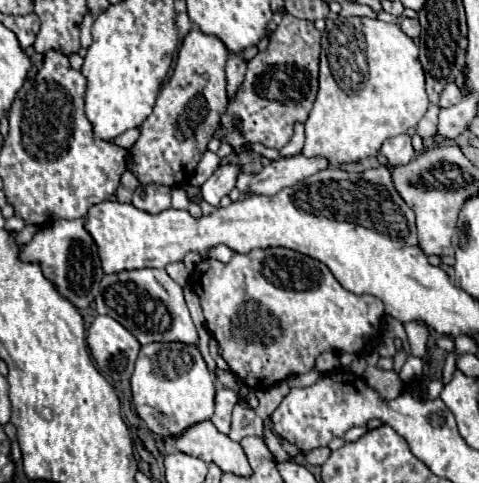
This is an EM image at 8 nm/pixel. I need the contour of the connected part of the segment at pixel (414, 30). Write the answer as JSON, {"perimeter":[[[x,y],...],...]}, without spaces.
{"perimeter":[[[402,19],[400,29],[402,29],[410,39],[416,39],[416,37],[420,35],[420,23],[418,23],[418,19]]]}

